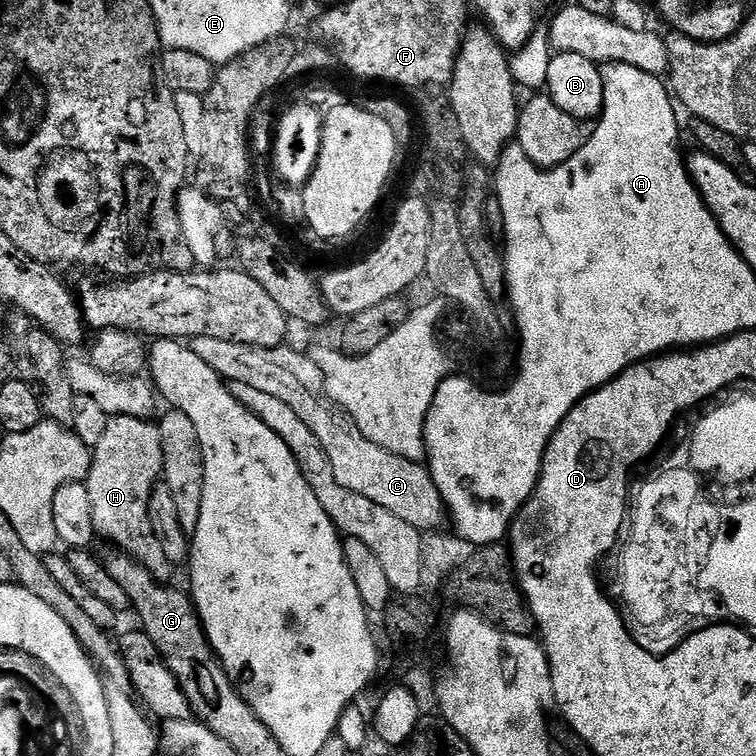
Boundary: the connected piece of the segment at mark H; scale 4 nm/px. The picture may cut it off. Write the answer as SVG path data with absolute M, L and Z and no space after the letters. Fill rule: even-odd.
M114 416L111 417L106 426L106 430L102 434L102 438L98 438L98 442L92 448L92 465L88 471L87 486L88 494L90 496L90 514L94 518L94 526L97 533L101 537L112 543L119 551L125 552L127 556L133 556L139 564L144 566L150 572L152 577L161 582L171 581L172 572L174 572L174 565L166 558L166 553L162 550L162 545L159 544L158 538L154 538L154 526L150 522L150 494L154 485L161 483L164 474L164 439L160 436L160 429L152 420L139 420L138 418L130 418L129 416Z

